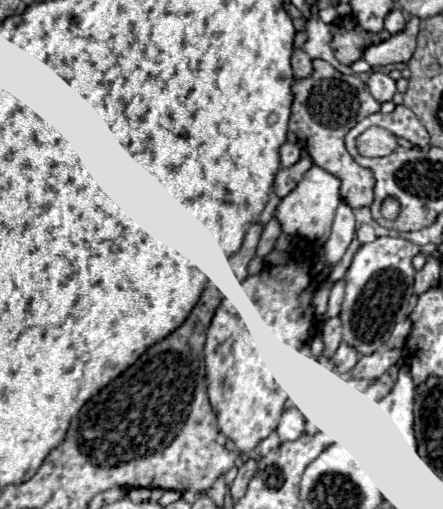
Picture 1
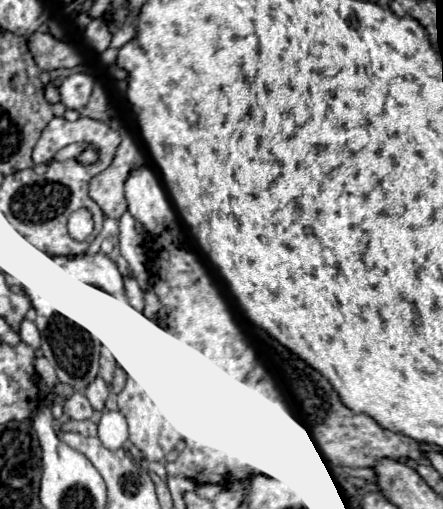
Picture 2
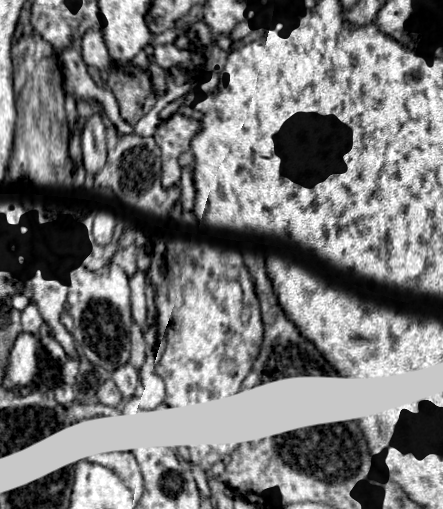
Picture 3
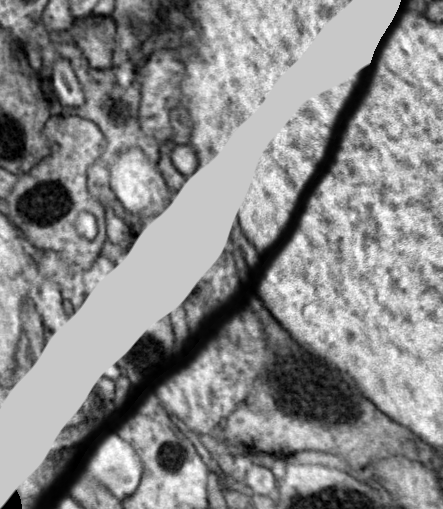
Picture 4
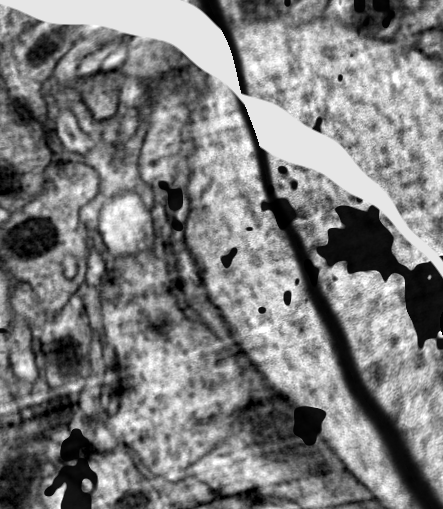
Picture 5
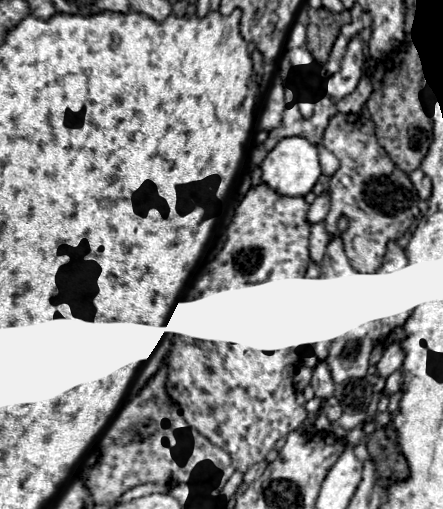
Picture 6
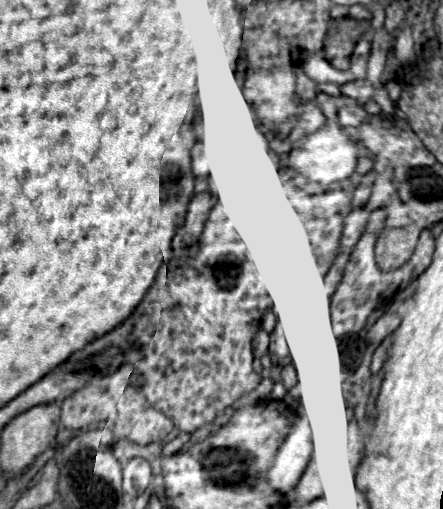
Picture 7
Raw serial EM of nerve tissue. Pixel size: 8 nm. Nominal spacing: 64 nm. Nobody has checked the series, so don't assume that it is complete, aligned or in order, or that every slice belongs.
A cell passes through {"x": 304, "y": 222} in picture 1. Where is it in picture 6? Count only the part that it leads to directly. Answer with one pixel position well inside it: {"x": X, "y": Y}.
{"x": 291, "y": 169}

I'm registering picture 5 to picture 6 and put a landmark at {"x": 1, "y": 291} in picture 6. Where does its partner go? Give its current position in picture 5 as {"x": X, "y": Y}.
{"x": 397, "y": 373}

